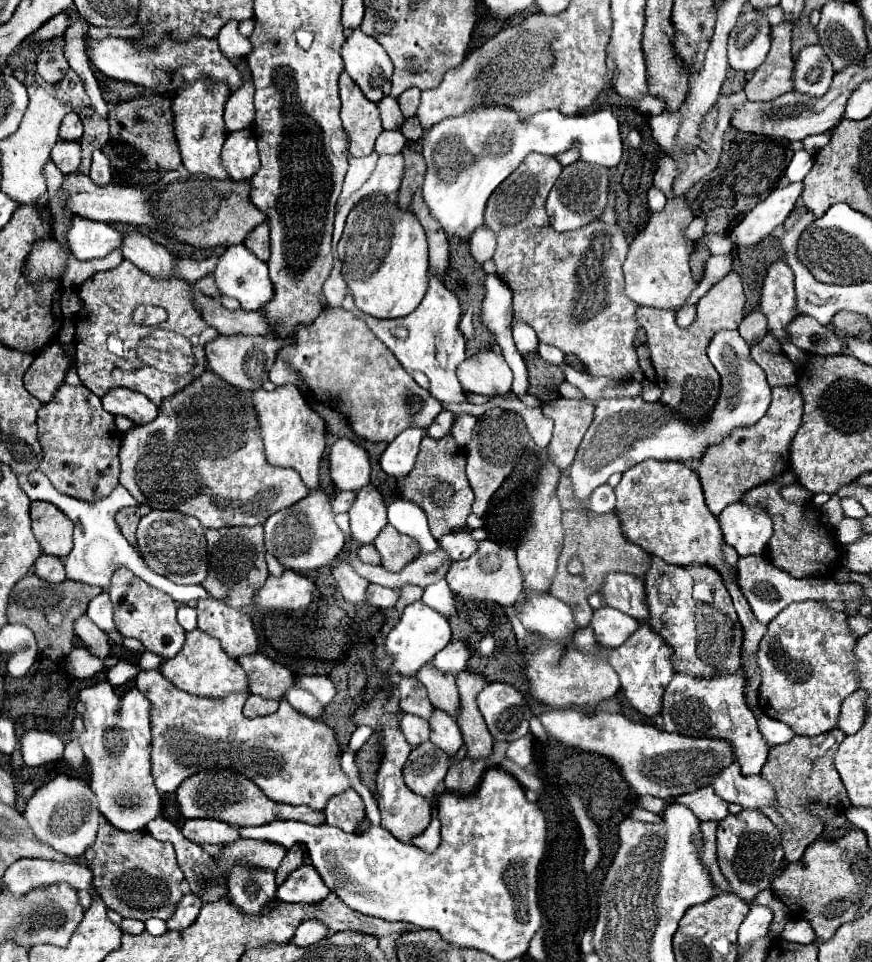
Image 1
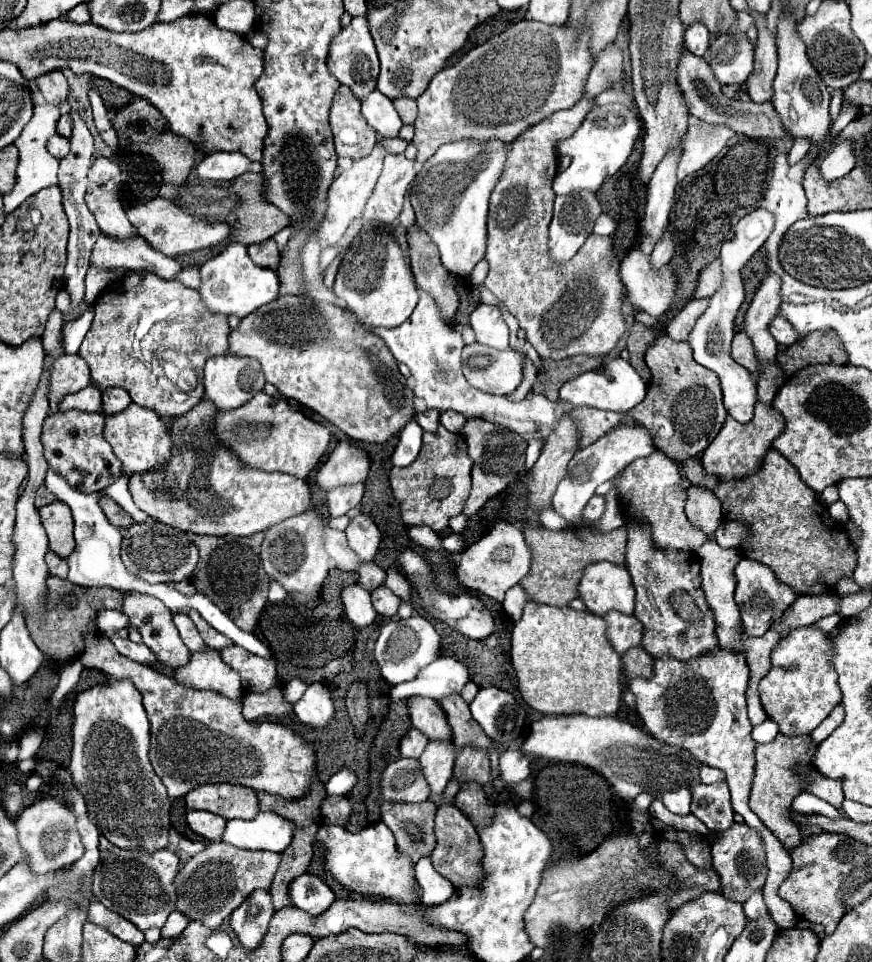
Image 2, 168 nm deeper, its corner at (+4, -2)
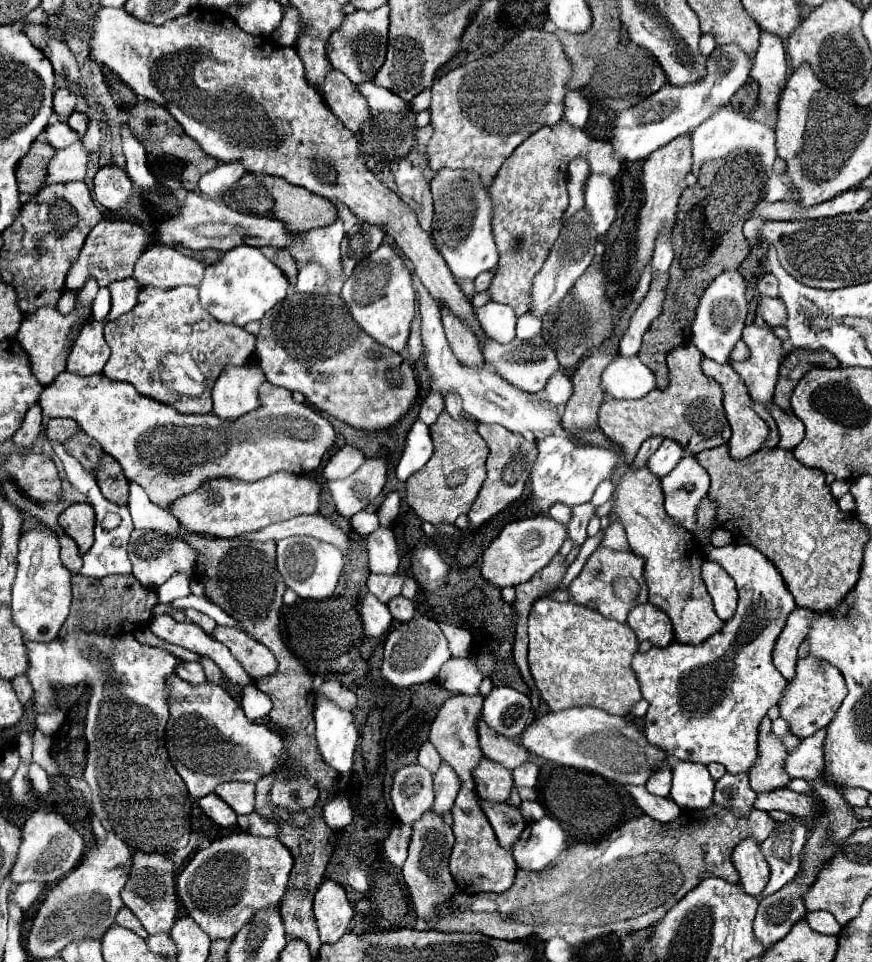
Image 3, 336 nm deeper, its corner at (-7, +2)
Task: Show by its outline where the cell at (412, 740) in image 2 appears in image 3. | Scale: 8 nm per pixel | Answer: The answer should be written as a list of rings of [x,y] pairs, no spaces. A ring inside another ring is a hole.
[[[429,741],[423,743],[421,749],[419,749],[419,763],[421,763],[423,767],[427,767],[431,773],[435,773],[437,767],[439,767],[439,763],[441,763],[441,757],[439,757],[437,749],[435,749]]]

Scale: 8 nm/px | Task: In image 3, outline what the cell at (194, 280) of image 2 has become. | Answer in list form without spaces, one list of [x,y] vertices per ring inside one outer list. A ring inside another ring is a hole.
[[[153,245],[135,263],[133,279],[147,287],[179,287],[179,285],[201,285],[205,265],[193,257],[179,253],[165,245]]]

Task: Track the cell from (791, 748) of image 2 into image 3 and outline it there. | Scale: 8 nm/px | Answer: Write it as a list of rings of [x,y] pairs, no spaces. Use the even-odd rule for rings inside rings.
[[[763,717],[759,725],[759,757],[749,771],[751,789],[759,793],[783,789],[791,783],[785,771],[785,759],[789,751],[785,749],[783,741],[771,731],[771,721]]]

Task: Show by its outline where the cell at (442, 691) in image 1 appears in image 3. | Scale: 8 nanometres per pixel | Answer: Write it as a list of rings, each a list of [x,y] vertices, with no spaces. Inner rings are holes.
[[[479,717],[477,719],[477,729],[479,729],[479,747],[483,755],[491,761],[497,761],[505,765],[507,769],[515,769],[523,761],[529,759],[527,749],[515,743],[513,739],[507,739],[503,735],[497,735],[493,729],[485,725],[485,721]]]

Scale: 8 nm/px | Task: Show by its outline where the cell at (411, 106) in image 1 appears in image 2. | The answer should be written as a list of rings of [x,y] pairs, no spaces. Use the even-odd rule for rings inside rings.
[[[398,97],[394,101],[394,107],[396,107],[400,119],[406,125],[412,125],[416,121],[416,101],[414,99],[410,99],[410,97]]]

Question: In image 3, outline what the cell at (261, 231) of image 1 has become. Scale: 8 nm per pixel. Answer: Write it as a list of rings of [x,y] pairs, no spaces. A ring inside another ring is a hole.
[[[261,247],[261,251],[263,251],[263,255],[271,261],[271,263],[275,263],[285,275],[287,275],[287,279],[293,283],[295,281],[295,277],[297,277],[297,265],[295,265],[295,259],[291,257],[291,253],[289,253],[289,249],[279,249],[279,247]]]

